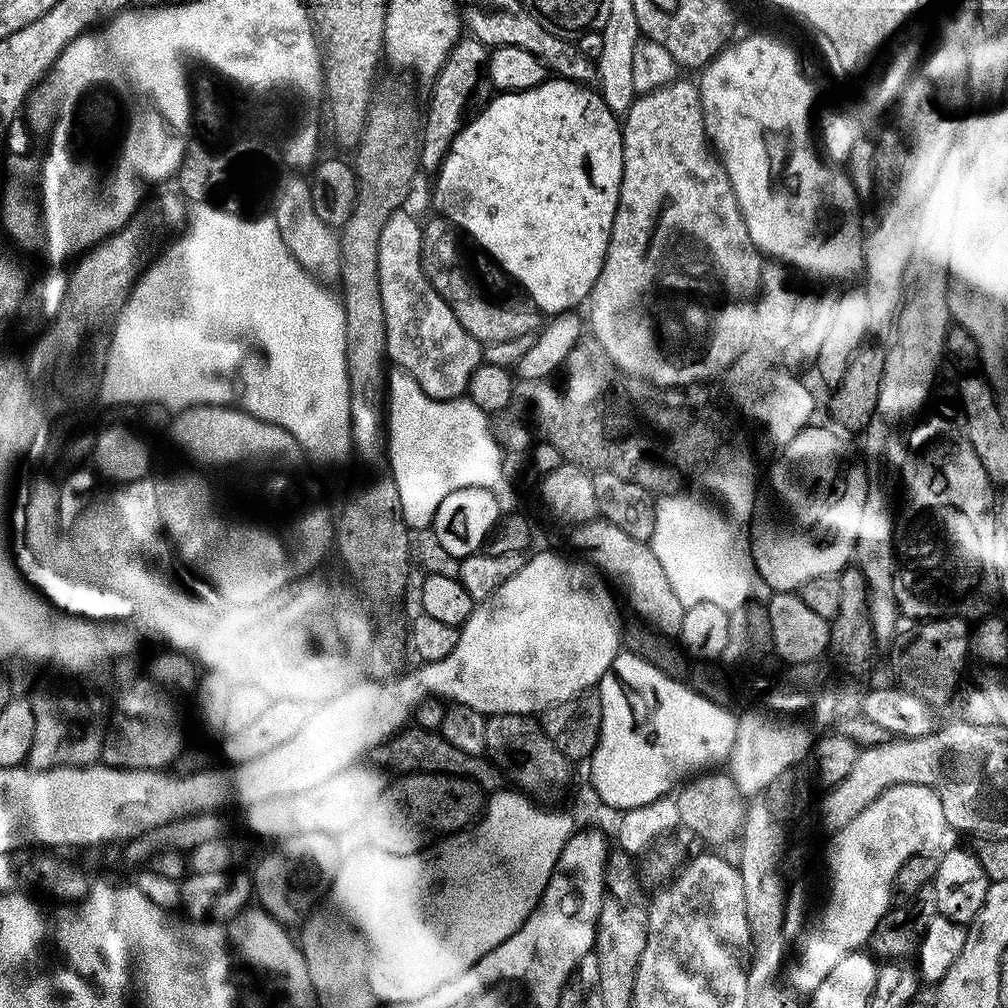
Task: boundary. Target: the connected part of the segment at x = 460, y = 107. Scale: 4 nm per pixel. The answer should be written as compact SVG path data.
M471 34L465 35L450 50L446 62L442 62L442 70L438 70L435 80L431 81L430 88L432 88L432 93L428 96L428 113L426 113L425 116L423 113L422 131L418 136L418 143L420 146L420 159L418 164L423 171L425 168L429 174L432 174L439 169L440 164L444 161L444 155L448 153L450 146L454 142L454 138L460 133L461 127L466 120L464 111L468 108L468 99L471 98L472 91L479 86L480 80L482 84L482 77L485 75L488 67L489 51L488 45L483 44L476 36Z

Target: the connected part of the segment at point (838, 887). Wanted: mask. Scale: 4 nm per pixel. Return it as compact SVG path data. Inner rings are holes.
M895 784L877 800L870 802L870 806L866 806L866 810L862 810L862 814L858 814L850 826L831 837L828 885L824 888L824 896L796 896L793 900L791 897L786 904L784 926L794 937L794 956L796 952L796 965L790 968L790 984L797 993L811 994L842 958L869 943L872 932L893 907L896 875L904 863L915 856L935 853L935 848L947 836L950 836L950 829L946 814L942 811L942 802L938 802L938 794L922 786Z

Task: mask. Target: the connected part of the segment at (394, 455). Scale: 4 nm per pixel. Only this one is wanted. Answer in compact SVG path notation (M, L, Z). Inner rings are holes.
M393 367L388 374L388 399L386 401L386 464L389 464L392 481L396 483L400 499L400 515L409 529L431 529L432 519L442 506L446 494L463 488L491 488L504 480L505 453L492 435L489 413L478 410L467 398L458 400L435 400L430 398L401 368Z

